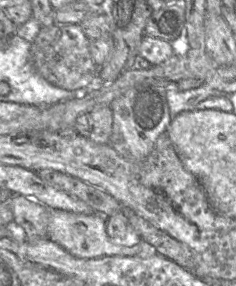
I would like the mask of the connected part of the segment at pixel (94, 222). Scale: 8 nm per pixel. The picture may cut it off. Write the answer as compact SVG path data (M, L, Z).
M51 210L48 221L48 239L64 248L71 255L81 259L94 259L108 256L148 258L157 254L157 250L142 242L128 247L115 243L107 233L107 218L99 213L84 215L64 210Z

